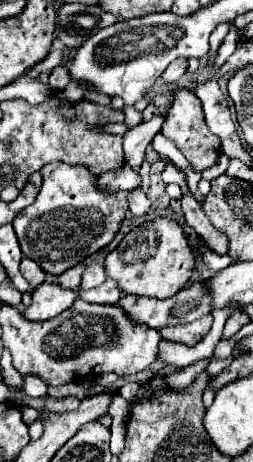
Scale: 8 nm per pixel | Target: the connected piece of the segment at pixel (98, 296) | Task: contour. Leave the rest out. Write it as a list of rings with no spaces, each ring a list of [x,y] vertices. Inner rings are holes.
[[[107,279],[103,285],[95,287],[95,289],[81,289],[79,291],[81,299],[85,301],[91,301],[91,303],[111,303],[111,305],[117,305],[117,301],[123,297],[121,289],[117,287],[117,283],[113,279]]]

